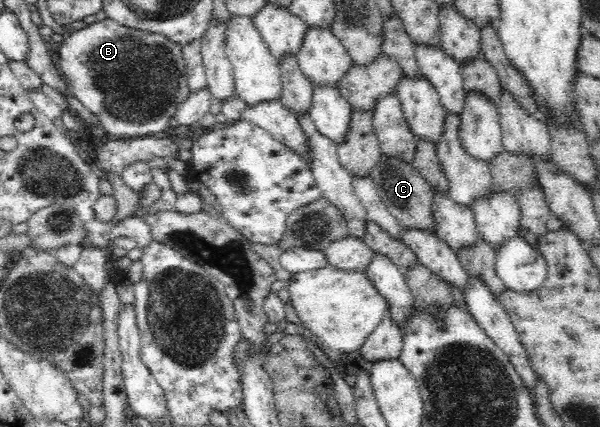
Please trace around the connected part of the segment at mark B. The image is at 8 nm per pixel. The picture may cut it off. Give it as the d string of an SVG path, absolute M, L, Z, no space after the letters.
M106 18L72 32L56 53L56 65L67 84L69 92L88 108L102 124L102 132L120 139L163 135L177 109L188 99L190 86L186 72L183 47L174 45L161 34L122 26Z

